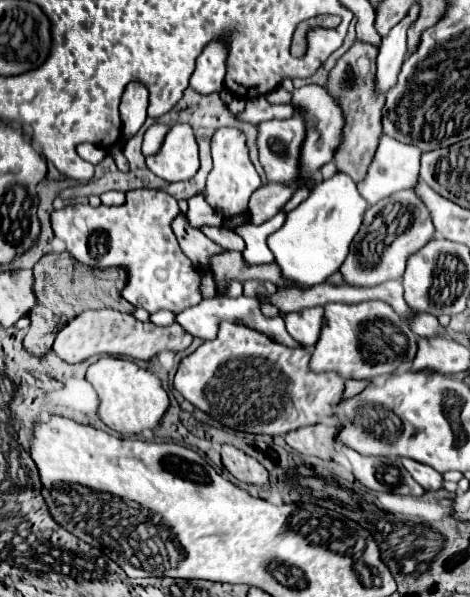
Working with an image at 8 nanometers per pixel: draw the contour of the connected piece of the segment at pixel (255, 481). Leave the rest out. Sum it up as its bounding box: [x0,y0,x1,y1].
[221,445,269,485]

